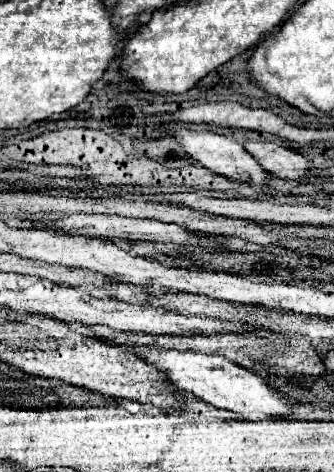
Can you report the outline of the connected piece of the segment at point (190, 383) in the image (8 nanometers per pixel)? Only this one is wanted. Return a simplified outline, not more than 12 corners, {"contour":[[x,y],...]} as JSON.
{"contour":[[124,347],[180,391],[240,415],[290,419],[290,401],[228,359]]}

